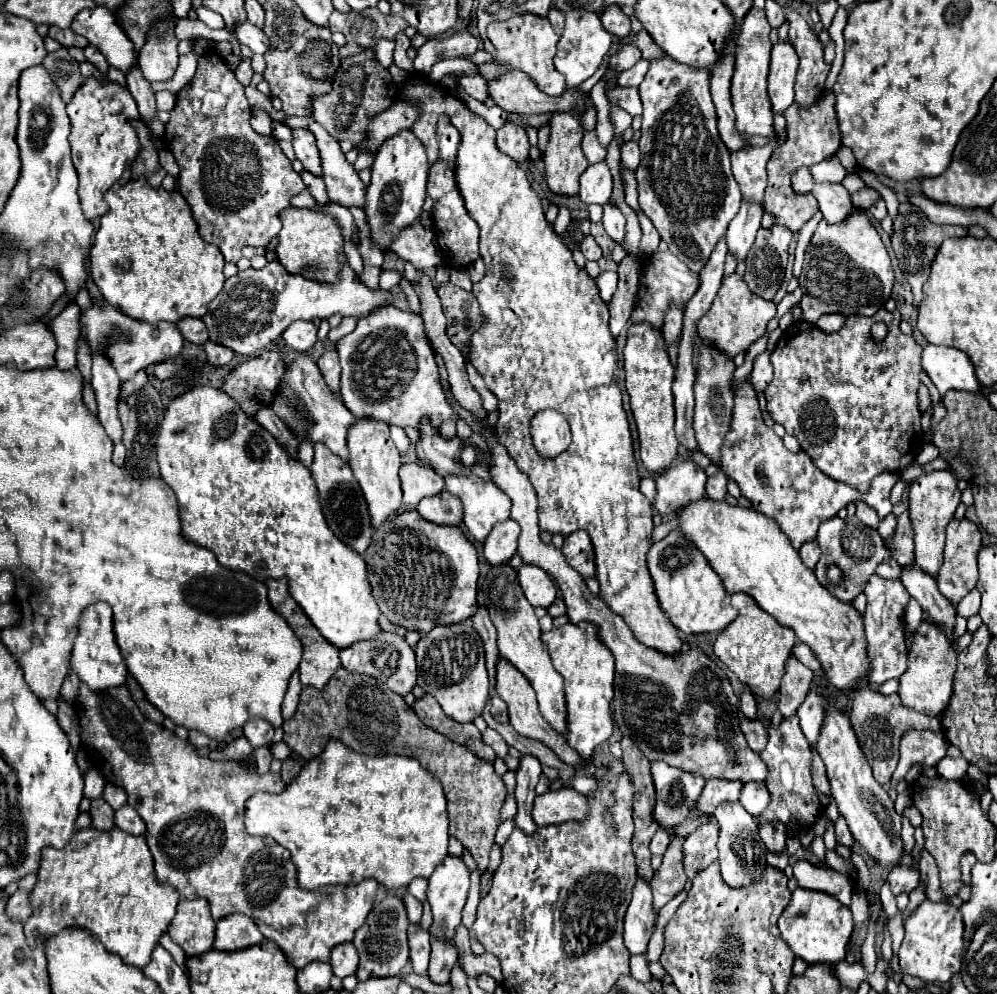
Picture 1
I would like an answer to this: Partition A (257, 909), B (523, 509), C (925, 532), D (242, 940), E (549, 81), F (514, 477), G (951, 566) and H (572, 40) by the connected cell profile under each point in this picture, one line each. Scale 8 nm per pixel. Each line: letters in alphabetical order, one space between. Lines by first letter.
A
B F
C
D
E
G
H

